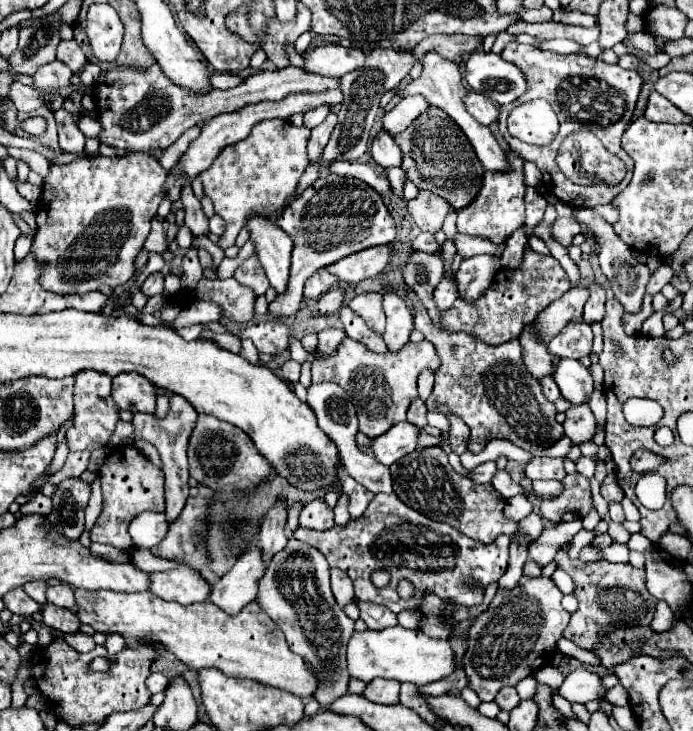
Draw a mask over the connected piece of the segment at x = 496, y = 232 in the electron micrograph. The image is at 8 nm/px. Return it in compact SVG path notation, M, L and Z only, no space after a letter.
M515 150L505 152L509 168L503 172L487 170L483 174L481 188L471 204L457 210L457 232L471 234L471 236L485 236L495 244L505 242L517 228L525 222L525 208L523 208L523 188L525 188L525 174L523 174L523 158Z

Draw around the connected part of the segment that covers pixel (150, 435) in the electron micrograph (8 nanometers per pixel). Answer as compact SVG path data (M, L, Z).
M171 394L169 398L171 408L169 414L161 420L157 420L155 416L147 416L147 414L133 414L133 424L135 424L135 432L133 438L145 438L147 442L151 442L163 460L163 474L165 474L165 516L167 522L175 522L177 516L181 514L185 500L189 496L189 466L187 466L187 446L189 446L189 438L191 432L197 424L197 412L195 408L191 408L191 404L187 404L187 400L183 400L183 396L175 396Z

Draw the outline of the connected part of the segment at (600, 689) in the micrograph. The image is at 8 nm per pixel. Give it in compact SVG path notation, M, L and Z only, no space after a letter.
M577 668L567 674L565 682L559 688L559 694L569 702L589 702L605 696L603 678L597 672L589 672L585 668Z

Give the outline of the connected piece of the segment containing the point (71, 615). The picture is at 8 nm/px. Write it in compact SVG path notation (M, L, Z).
M47 602L41 606L41 612L43 612L43 622L55 630L61 630L61 632L77 632L79 630L77 614L67 608L59 608L59 606Z

